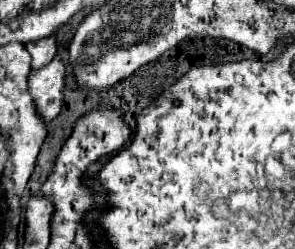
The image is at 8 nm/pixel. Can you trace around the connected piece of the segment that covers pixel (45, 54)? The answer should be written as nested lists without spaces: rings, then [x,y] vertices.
[[[50,35],[50,37],[44,37],[40,41],[32,41],[32,43],[26,43],[26,49],[28,53],[32,55],[32,67],[38,69],[38,67],[44,67],[46,63],[50,63],[56,55],[56,35]]]

